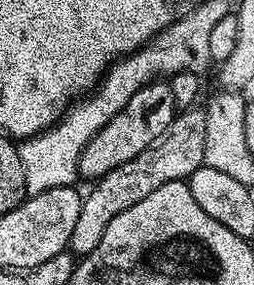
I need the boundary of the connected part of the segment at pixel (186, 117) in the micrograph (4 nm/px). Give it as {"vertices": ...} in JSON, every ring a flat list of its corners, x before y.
{"vertices":[[197,108,180,111,169,125,169,133,157,143,135,156,135,160,127,160,127,164,119,164,102,178,96,179,90,194,84,195,81,204,81,215,75,224,75,232,71,232,68,249,74,255,90,254,103,240,103,232,107,232,107,224,119,216,119,212,127,212,127,208,139,204,139,200,151,196,155,188,163,188,163,184,184,182,205,165,205,149,207,148,207,128,205,113]]}

